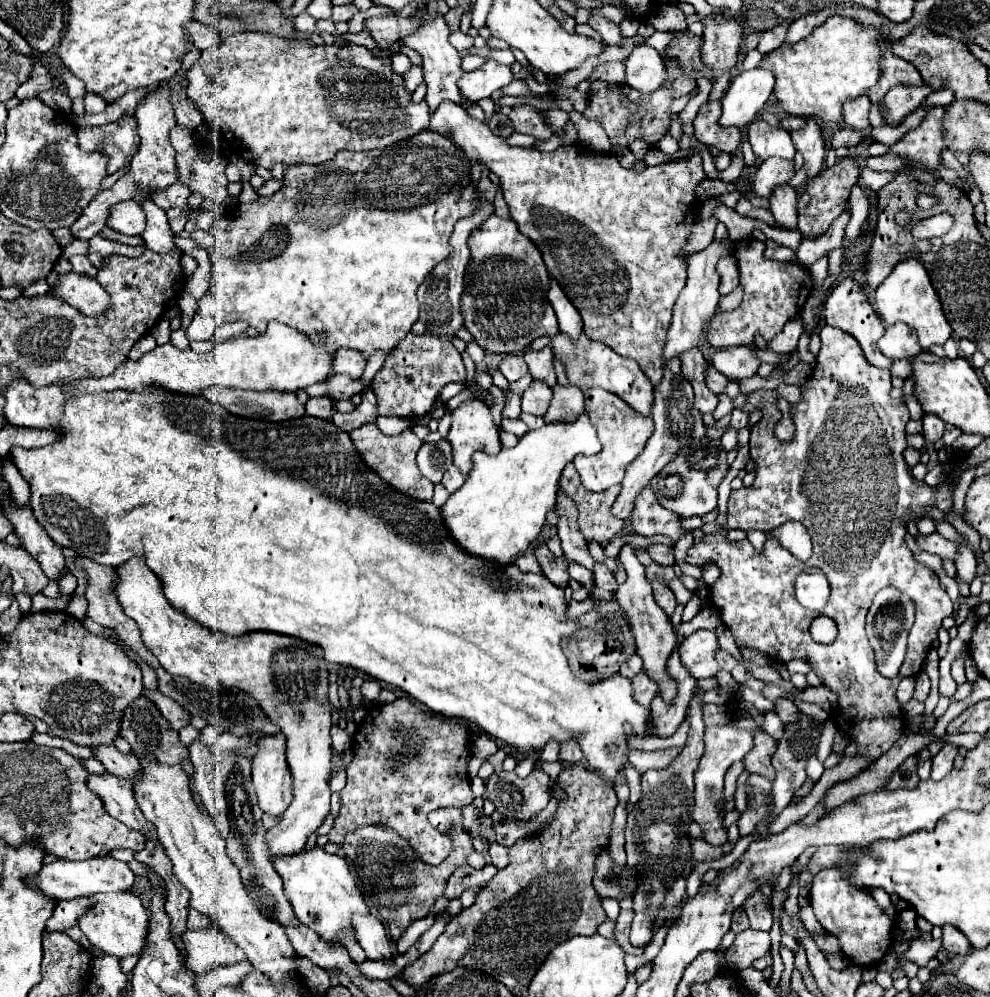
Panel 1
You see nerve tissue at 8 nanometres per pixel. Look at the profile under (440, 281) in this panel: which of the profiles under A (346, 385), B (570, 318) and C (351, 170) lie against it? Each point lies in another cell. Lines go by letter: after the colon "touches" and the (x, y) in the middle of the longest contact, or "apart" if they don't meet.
A: apart
B: apart
C: touches (444, 259)

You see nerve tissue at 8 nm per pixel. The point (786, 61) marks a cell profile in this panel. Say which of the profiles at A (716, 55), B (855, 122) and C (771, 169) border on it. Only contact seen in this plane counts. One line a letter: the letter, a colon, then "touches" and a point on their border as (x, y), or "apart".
A: apart
B: touches (846, 102)
C: apart

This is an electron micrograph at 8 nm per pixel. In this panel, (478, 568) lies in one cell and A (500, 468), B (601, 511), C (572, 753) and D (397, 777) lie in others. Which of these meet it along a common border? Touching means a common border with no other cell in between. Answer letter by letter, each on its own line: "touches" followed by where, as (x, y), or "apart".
A: touches (464, 547)
B: apart
C: touches (577, 745)
D: touches (434, 711)

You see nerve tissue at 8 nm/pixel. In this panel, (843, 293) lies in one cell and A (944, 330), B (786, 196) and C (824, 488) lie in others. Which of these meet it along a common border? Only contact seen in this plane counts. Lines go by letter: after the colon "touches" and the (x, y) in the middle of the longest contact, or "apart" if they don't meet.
A: touches (879, 316)
B: apart
C: touches (858, 344)

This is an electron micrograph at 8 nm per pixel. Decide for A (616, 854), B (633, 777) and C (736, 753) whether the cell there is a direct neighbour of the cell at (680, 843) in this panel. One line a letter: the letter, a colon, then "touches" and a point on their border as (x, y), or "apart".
A: touches (624, 836)
B: touches (641, 791)
C: touches (694, 774)

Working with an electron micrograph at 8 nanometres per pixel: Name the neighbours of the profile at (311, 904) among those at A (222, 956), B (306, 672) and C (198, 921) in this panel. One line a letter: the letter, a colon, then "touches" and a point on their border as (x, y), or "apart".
A: apart
B: touches (287, 855)
C: apart

